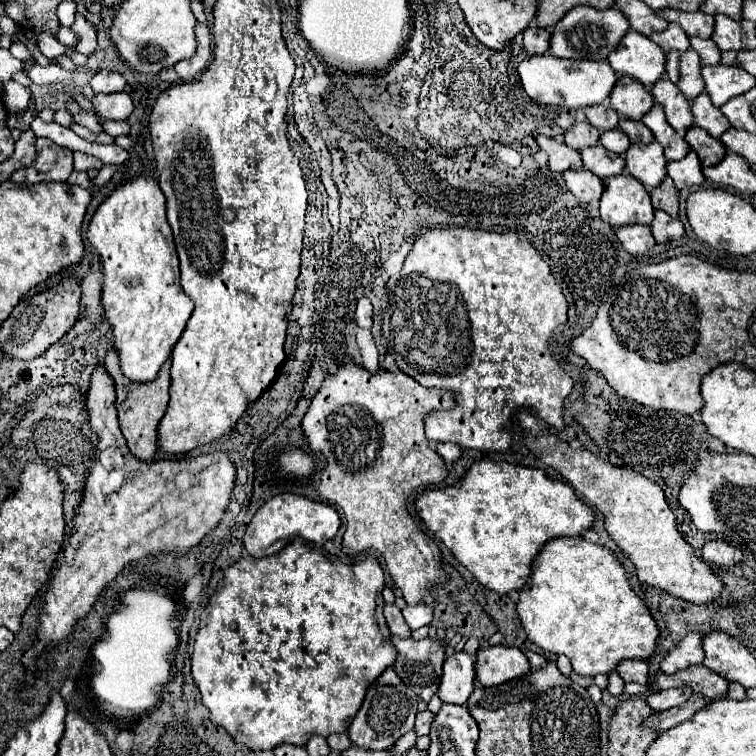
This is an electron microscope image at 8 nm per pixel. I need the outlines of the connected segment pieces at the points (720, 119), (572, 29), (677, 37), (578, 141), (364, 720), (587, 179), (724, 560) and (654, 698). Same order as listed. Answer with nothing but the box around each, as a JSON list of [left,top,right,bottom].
[[691,92,731,138],[549,6,629,60],[649,24,689,52],[565,122,599,150],[349,666,417,750],[563,170,603,204],[703,540,741,566],[645,688,691,712]]

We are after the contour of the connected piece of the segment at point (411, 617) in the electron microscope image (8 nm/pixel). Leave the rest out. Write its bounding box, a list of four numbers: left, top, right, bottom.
[403,604,433,630]

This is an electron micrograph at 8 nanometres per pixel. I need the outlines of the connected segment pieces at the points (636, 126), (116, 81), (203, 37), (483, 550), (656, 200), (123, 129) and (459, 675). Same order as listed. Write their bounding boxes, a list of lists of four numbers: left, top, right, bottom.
[[619,118,655,144],[89,70,127,94],[173,24,211,82],[415,460,595,594],[651,176,679,218],[103,120,129,136],[437,652,475,704]]

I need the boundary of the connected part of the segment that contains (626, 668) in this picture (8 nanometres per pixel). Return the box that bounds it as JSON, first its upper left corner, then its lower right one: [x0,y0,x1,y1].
[617,660,649,686]

